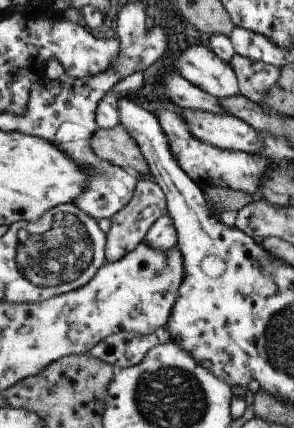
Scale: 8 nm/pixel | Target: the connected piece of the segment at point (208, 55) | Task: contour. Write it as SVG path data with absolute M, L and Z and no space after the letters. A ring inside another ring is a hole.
M204 45L179 50L173 66L184 79L215 98L227 98L239 92L237 75L230 64Z

